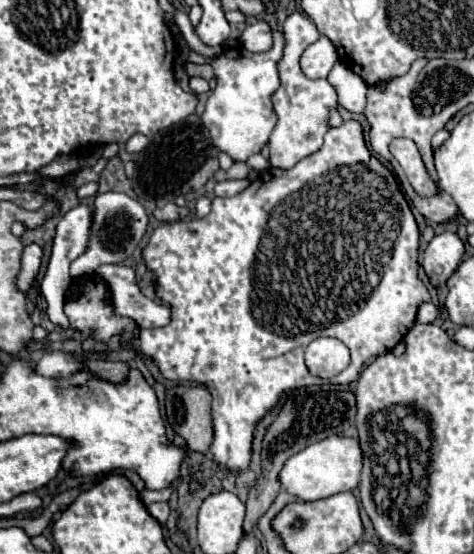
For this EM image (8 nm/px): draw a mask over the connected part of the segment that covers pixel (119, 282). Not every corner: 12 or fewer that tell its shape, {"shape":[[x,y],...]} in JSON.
{"shape":[[122,264],[96,270],[114,314],[140,328],[170,322],[170,310],[148,300],[136,272]]}

